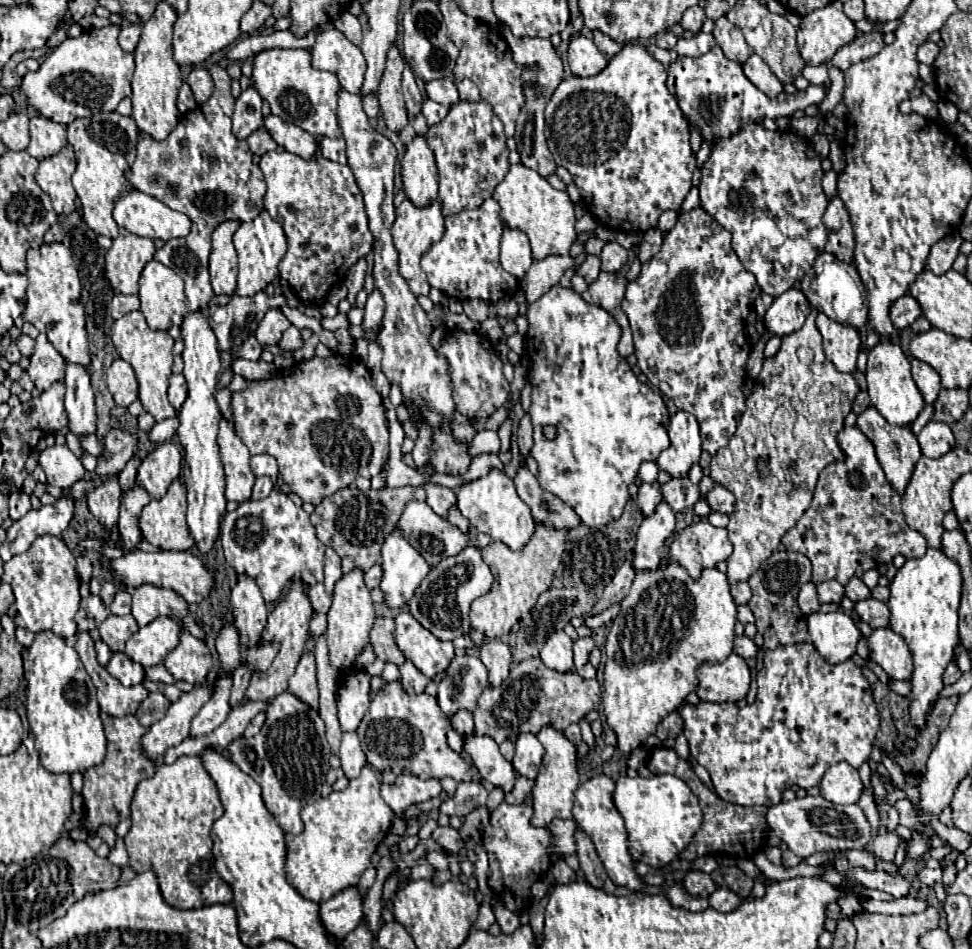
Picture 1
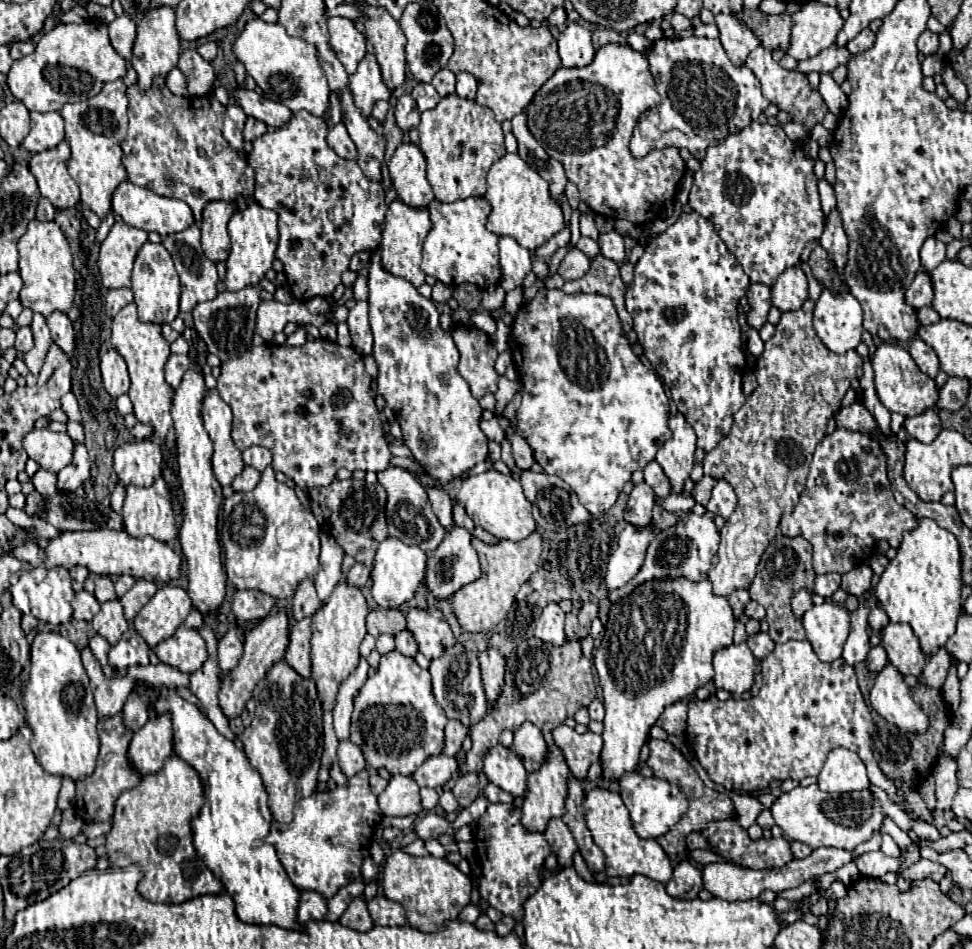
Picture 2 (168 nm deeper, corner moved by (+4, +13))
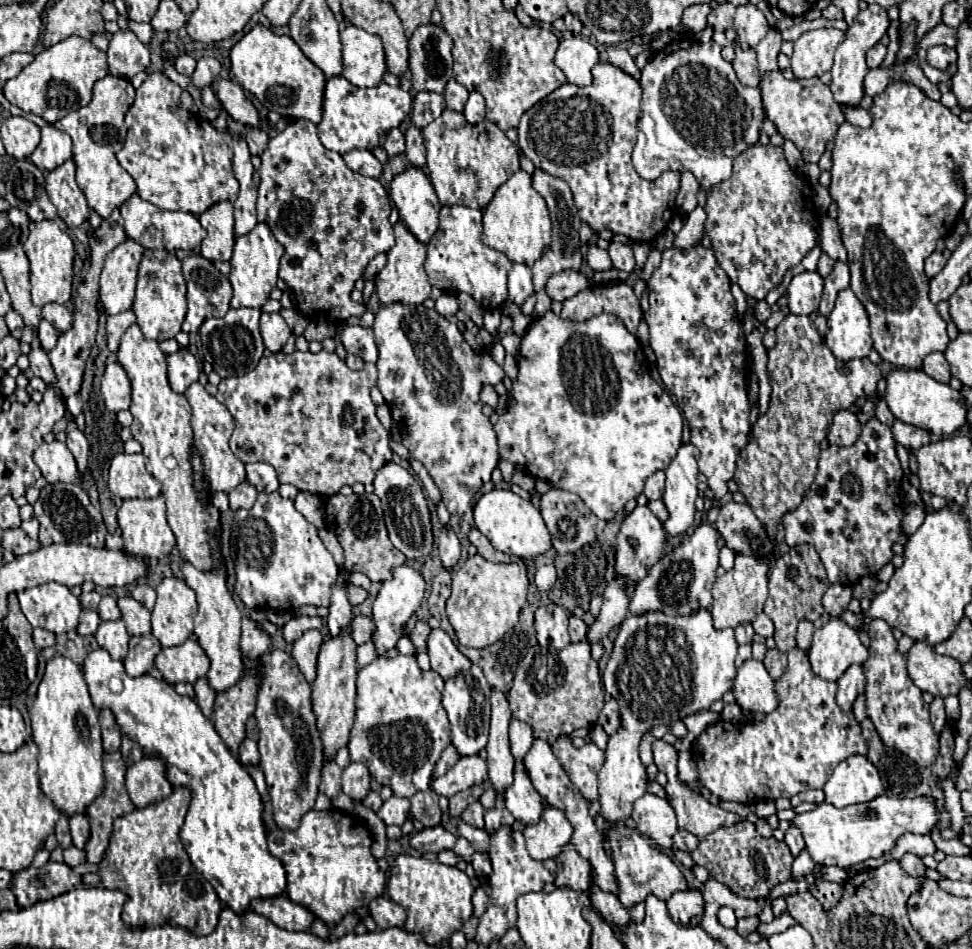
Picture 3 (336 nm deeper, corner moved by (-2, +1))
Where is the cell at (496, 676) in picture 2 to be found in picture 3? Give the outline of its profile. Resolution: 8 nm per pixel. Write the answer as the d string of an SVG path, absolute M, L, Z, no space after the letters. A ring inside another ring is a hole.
M493 690L491 694L491 732L487 742L487 764L489 764L489 782L495 788L497 796L503 796L503 792L511 786L513 780L513 756L509 750L509 738L507 728L511 720L507 694Z

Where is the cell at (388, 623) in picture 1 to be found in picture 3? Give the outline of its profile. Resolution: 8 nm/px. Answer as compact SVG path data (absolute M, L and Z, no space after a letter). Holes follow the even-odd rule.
M355 616L353 620L351 620L351 638L355 640L355 644L365 644L365 642L369 642L371 640L371 636L373 636L373 630L375 630L375 626L373 626L373 620L371 618L367 618L367 616Z

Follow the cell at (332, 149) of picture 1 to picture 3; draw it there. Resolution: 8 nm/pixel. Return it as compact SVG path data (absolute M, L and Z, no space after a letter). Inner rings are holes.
M351 150L347 154L343 154L343 160L347 162L347 166L363 176L371 176L371 178L381 178L383 166L381 162L369 152L369 150Z

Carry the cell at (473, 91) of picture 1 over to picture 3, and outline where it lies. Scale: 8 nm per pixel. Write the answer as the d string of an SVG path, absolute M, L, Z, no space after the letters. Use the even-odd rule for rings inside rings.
M471 92L469 100L465 104L463 116L467 118L469 124L479 124L485 120L485 98L479 92Z

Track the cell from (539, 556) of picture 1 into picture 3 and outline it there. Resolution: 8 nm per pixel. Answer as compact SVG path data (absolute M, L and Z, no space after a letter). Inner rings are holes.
M483 556L469 558L453 574L453 590L447 598L447 618L457 634L459 644L467 648L487 648L501 640L517 620L527 602L529 578L523 564L493 564Z

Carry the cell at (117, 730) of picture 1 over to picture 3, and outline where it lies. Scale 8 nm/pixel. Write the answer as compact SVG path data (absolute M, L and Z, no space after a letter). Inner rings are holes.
M113 752L113 754L105 754L103 756L103 770L105 770L105 790L103 794L87 808L87 818L89 818L89 824L91 824L91 836L83 848L85 852L85 862L89 864L95 864L103 858L105 854L105 848L109 844L109 838L111 838L111 830L113 830L113 820L119 818L119 816L125 816L129 812L135 810L129 794L127 794L127 788L125 788L125 762L121 758L119 752Z

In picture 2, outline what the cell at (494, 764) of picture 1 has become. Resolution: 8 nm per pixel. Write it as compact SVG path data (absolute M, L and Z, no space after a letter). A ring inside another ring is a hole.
M497 744L497 748L489 748L483 760L483 772L489 782L497 784L505 792L513 796L525 794L527 770L521 760L511 752L511 748L505 748L501 744Z

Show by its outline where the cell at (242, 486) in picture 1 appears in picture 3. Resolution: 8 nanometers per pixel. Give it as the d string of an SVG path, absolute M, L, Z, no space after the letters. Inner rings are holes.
M199 382L191 384L183 394L193 408L191 426L193 426L197 450L199 450L203 464L205 464L205 470L209 474L209 486L213 492L221 490L221 492L229 494L235 486L245 482L245 464L229 450L229 438L231 438L231 432L235 428L233 418L231 418L229 410L215 396L207 394L207 390Z

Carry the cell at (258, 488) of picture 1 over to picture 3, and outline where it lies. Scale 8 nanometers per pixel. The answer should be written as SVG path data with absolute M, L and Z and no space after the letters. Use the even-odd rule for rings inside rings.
M243 482L229 492L229 506L231 510L239 510L239 508L249 510L255 504L255 498L257 498L257 490L251 484Z

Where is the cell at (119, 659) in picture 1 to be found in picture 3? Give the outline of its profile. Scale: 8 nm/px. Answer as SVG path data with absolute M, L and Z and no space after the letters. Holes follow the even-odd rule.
M151 634L143 636L131 636L129 642L129 654L123 660L125 670L129 676L143 676L155 666L155 656L161 652L159 640Z

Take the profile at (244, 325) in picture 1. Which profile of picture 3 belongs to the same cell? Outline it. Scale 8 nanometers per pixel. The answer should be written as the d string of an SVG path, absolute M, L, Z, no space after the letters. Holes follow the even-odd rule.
M237 308L229 310L223 318L207 318L201 326L201 340L203 340L203 358L213 366L213 370L221 378L231 378L231 376L243 376L251 372L251 368L257 366L261 360L265 346L261 340L259 332L259 316L261 310L255 308Z

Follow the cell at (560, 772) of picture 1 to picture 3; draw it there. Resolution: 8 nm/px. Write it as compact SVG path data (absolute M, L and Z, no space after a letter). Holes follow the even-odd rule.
M547 806L537 826L527 826L523 830L529 856L533 860L557 858L563 846L569 844L573 828L565 814L553 806Z

